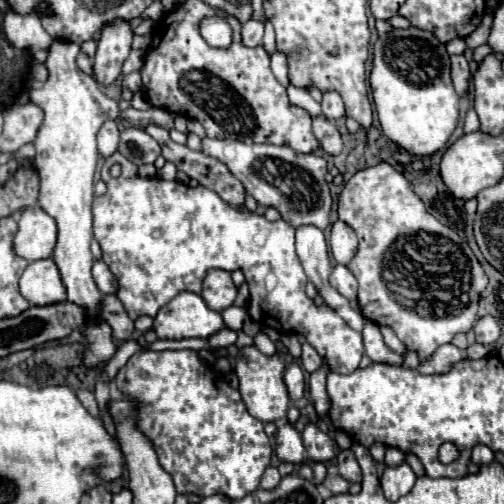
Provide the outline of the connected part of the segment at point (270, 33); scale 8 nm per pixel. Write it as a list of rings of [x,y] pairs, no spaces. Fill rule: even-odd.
[[[266,22],[266,34],[264,34],[264,50],[268,52],[268,56],[272,56],[276,52],[276,38],[274,38],[274,28],[270,22]]]

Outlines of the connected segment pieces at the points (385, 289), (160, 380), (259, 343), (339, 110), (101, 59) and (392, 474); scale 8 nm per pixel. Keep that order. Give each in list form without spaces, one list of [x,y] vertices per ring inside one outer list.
[[[388,162],[358,170],[340,192],[338,216],[354,228],[360,240],[356,256],[348,262],[348,270],[358,280],[358,306],[364,318],[378,326],[390,326],[408,350],[418,352],[420,360],[430,358],[432,352],[438,346],[448,344],[454,334],[468,332],[474,326],[478,300],[488,284],[488,276],[466,240],[452,228],[440,224],[426,210],[426,204],[410,188],[410,182],[402,172]]]
[[[142,350],[142,352],[136,352],[128,364],[118,372],[116,376],[116,384],[118,384],[118,390],[124,394],[124,396],[132,396],[132,400],[136,400],[136,404],[140,404],[140,430],[142,432],[148,432],[148,440],[152,440],[152,444],[156,444],[156,454],[160,456],[160,464],[164,464],[164,470],[172,476],[174,484],[176,484],[176,492],[178,494],[194,494],[194,496],[200,496],[200,498],[206,498],[206,496],[214,496],[214,494],[222,494],[224,498],[228,500],[240,500],[244,498],[248,492],[254,492],[260,484],[260,478],[264,474],[264,470],[270,466],[270,456],[272,456],[272,446],[270,446],[270,440],[268,436],[264,434],[264,424],[260,420],[256,420],[254,416],[248,414],[242,398],[240,398],[240,392],[234,390],[224,378],[220,378],[200,356],[198,352],[194,350],[164,350],[164,352],[152,352],[152,350]]]
[[[262,332],[254,338],[254,344],[256,344],[256,348],[258,348],[262,354],[266,354],[266,356],[274,356],[274,354],[278,352],[276,344],[274,344],[266,334],[262,334]]]
[[[326,92],[322,100],[322,114],[328,120],[338,120],[344,118],[344,102],[336,92]]]
[[[118,18],[104,28],[92,60],[94,78],[100,86],[110,86],[122,74],[122,62],[128,58],[130,44],[132,30],[126,20]]]
[[[406,462],[394,468],[386,468],[380,478],[382,492],[390,502],[396,502],[400,496],[406,496],[412,490],[414,482],[416,482],[416,474]]]

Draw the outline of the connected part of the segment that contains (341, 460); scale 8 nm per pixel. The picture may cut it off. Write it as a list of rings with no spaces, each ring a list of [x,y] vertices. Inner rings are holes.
[[[342,450],[338,456],[336,456],[336,464],[338,464],[338,470],[340,470],[340,476],[348,482],[362,482],[362,472],[360,472],[360,466],[356,462],[356,456],[352,450]]]

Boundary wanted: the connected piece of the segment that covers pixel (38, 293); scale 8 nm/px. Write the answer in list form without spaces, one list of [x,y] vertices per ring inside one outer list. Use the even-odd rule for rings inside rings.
[[[52,258],[28,264],[20,278],[20,294],[30,302],[30,306],[44,306],[66,300],[66,288]]]

